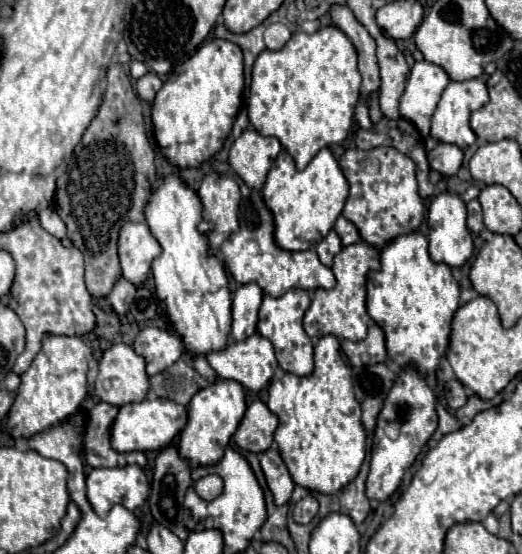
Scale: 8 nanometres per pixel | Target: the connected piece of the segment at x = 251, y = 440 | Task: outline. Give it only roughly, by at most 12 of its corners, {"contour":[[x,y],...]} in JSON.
{"contour":[[264,401],[248,405],[234,441],[240,449],[270,449],[278,417]]}

